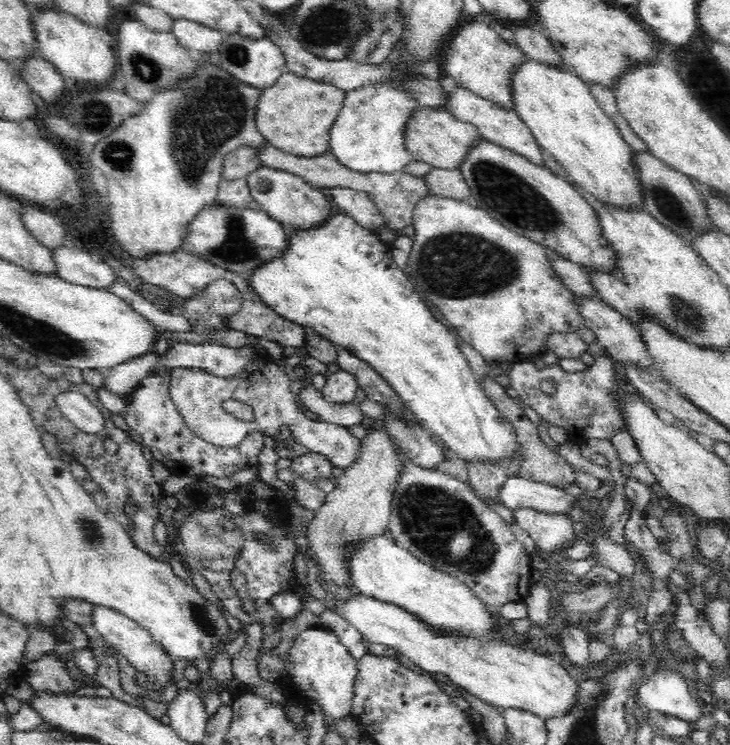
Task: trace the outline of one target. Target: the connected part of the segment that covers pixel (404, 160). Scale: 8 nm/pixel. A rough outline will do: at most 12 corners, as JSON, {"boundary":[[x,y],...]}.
{"boundary":[[400,81],[348,91],[329,152],[354,172],[412,162]]}

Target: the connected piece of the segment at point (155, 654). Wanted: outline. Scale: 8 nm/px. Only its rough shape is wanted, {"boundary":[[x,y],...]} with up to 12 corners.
{"boundary":[[93,605],[93,625],[148,683],[164,685],[174,660],[149,630]]}

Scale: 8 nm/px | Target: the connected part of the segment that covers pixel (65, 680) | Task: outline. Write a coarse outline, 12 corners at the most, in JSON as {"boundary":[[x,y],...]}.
{"boundary":[[52,653],[25,664],[37,692],[74,693],[65,662]]}

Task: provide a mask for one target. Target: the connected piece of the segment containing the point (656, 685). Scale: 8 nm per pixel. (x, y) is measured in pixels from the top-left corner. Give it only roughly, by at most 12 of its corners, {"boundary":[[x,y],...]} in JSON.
{"boundary":[[662,666],[636,700],[680,720],[703,716],[684,676]]}

